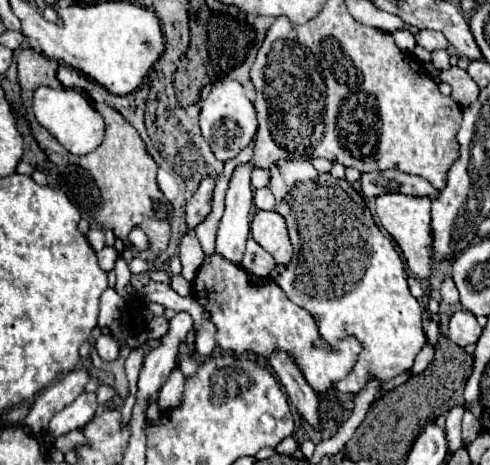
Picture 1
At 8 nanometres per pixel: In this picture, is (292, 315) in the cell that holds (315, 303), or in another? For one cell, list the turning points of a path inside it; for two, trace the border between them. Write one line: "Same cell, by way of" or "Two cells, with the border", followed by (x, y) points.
Two cells, with the border (268, 284), (275, 284), (277, 287), (280, 287), (289, 298), (289, 301), (302, 307), (313, 316), (313, 319), (317, 322), (319, 339), (326, 343)

